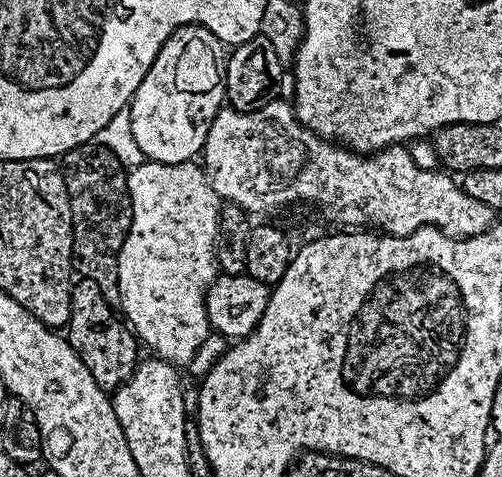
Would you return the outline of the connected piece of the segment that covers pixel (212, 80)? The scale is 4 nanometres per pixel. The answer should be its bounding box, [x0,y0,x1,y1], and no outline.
[127,23,226,163]

